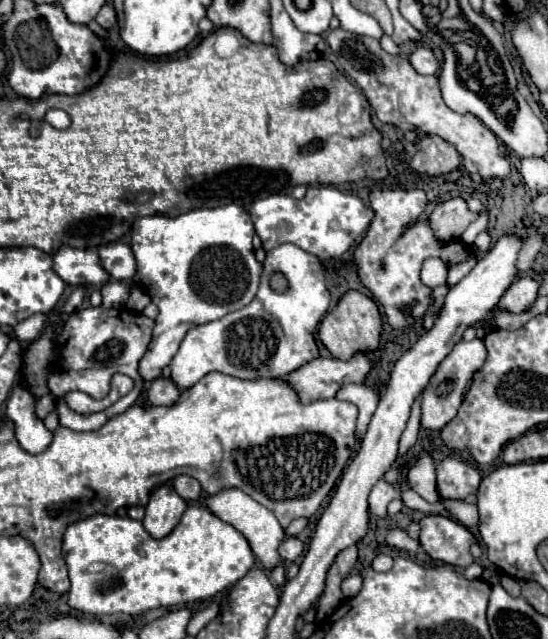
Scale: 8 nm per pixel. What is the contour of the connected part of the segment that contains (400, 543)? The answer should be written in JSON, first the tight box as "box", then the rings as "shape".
{"box":[386,528,421,554],"shape":[[[400,528],[391,529],[386,536],[386,542],[390,544],[390,546],[405,550],[411,554],[417,553],[421,548],[418,540],[410,538],[410,536]]]}

